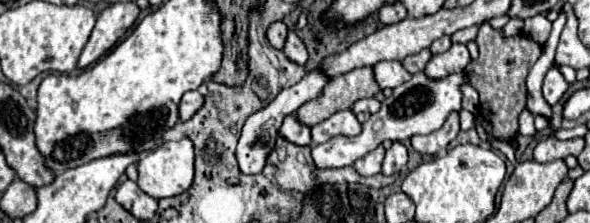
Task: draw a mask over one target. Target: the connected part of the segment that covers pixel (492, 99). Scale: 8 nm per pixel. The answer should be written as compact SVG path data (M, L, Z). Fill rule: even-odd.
M488 22L480 24L478 34L476 34L476 44L478 44L480 56L476 60L470 60L470 64L464 72L468 72L470 86L476 88L476 92L480 94L480 114L484 120L488 120L488 124L492 128L492 136L502 142L512 142L518 136L518 116L526 108L526 76L528 76L530 68L534 66L534 62L540 58L542 46L524 34L504 36L502 30L492 28Z

